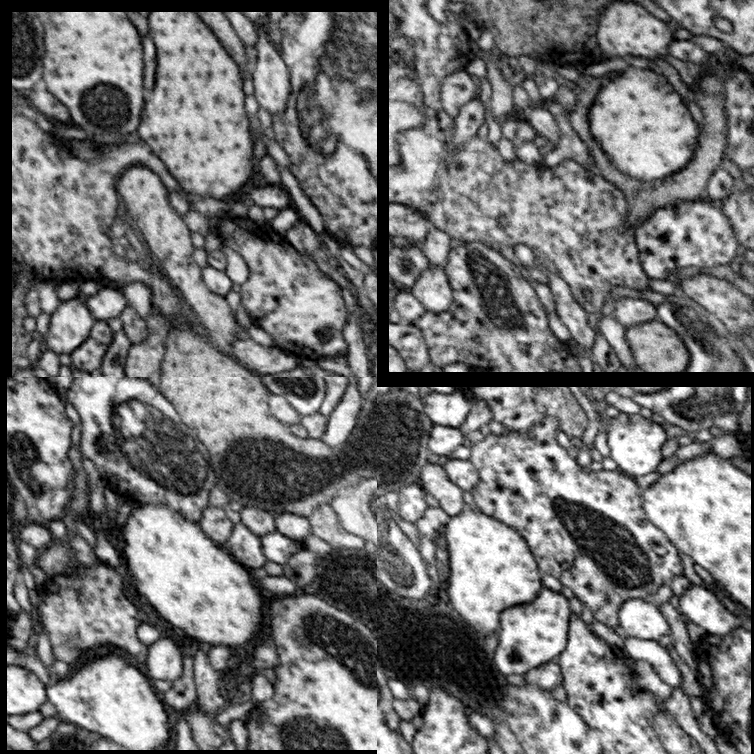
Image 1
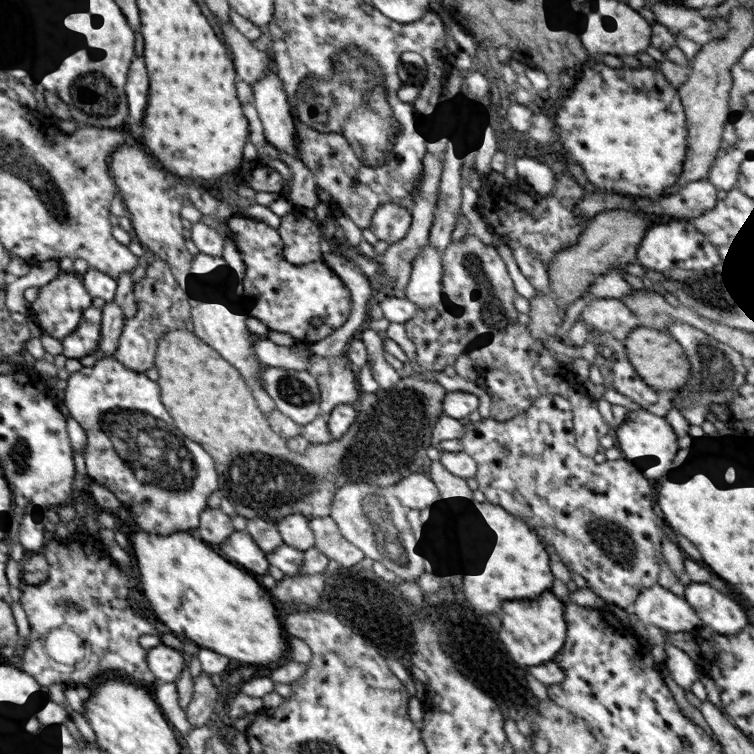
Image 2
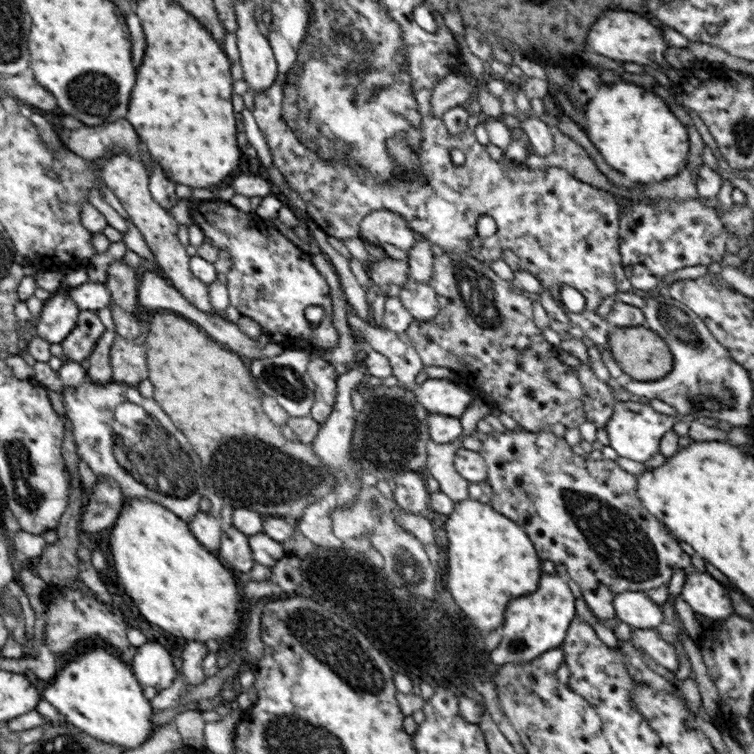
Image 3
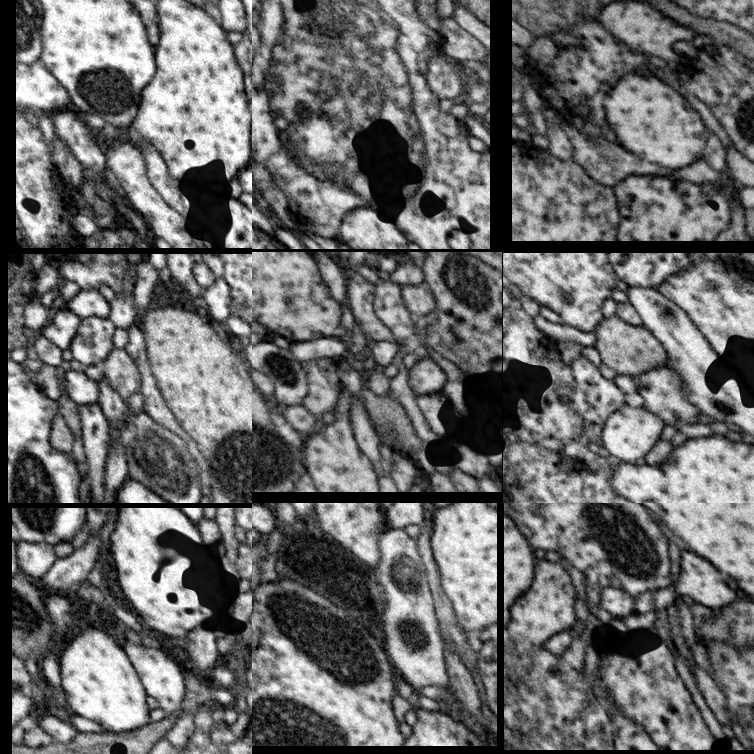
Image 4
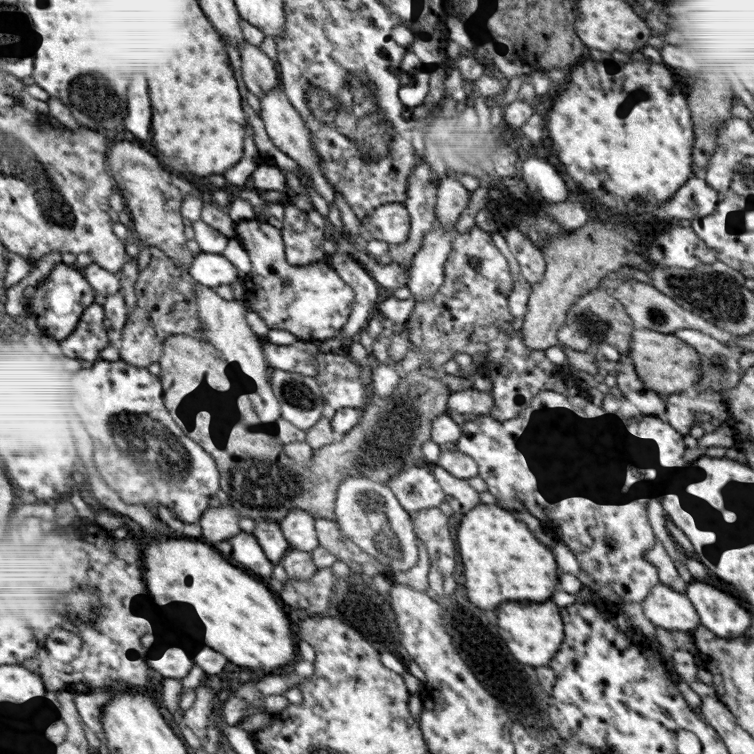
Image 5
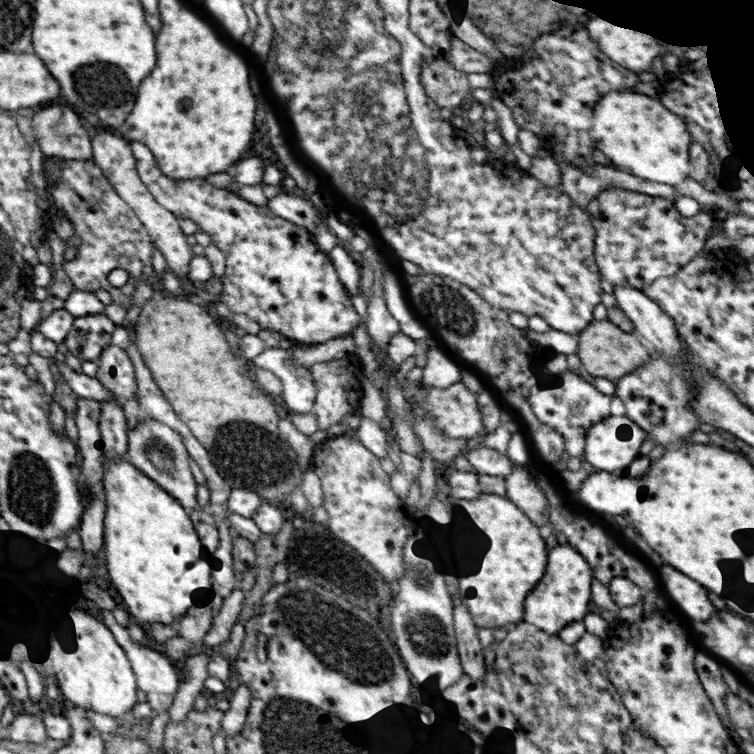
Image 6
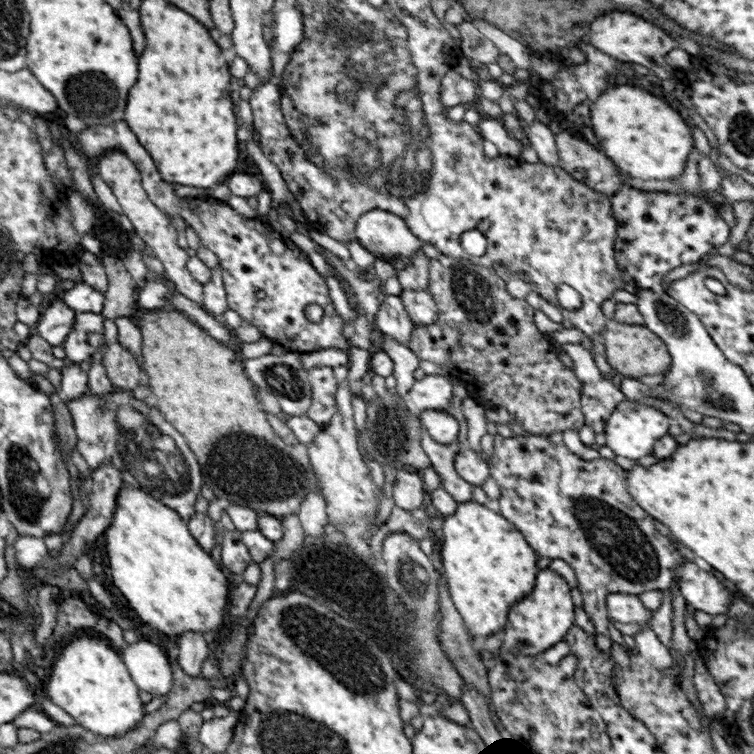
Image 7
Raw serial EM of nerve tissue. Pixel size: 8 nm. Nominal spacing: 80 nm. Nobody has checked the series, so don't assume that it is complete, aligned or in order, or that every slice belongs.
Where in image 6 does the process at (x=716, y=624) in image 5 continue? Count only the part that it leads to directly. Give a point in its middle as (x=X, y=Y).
(x=685, y=596)

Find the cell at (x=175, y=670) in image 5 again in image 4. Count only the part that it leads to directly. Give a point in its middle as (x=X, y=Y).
(x=163, y=678)

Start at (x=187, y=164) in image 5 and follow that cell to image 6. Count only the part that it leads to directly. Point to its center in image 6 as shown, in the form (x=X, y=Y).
(x=194, y=108)

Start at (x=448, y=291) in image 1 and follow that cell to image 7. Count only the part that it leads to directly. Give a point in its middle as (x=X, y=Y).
(x=423, y=310)

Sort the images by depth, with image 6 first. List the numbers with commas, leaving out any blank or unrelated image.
6, 4, 7, 3, 1, 2, 5

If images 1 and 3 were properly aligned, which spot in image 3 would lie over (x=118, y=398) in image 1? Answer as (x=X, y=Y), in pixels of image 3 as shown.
(x=112, y=403)

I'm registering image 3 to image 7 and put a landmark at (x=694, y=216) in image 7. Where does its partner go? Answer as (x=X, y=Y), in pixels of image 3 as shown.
(x=694, y=216)

